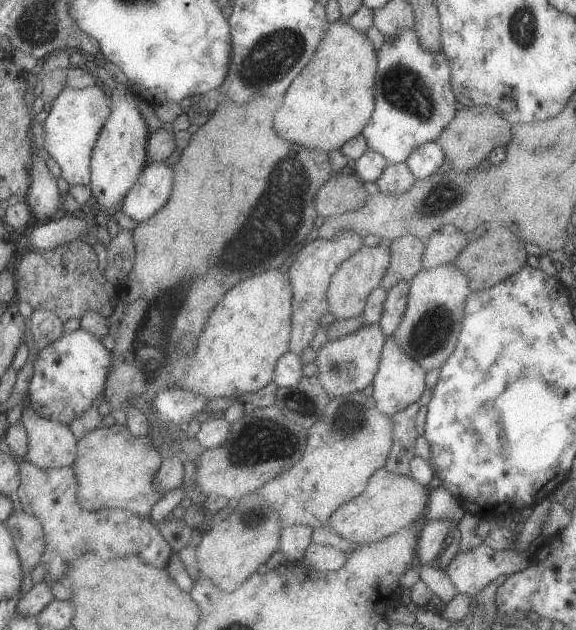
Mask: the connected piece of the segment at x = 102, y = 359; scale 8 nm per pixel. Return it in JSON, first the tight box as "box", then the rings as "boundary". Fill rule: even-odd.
{"box":[29,327,114,425],"boundary":[[[81,327],[72,333],[67,333],[58,339],[56,343],[48,345],[40,351],[37,363],[34,381],[32,381],[31,391],[29,393],[30,405],[42,416],[66,425],[72,425],[76,419],[80,419],[84,413],[94,409],[98,401],[105,397],[104,390],[108,389],[110,375],[114,367],[114,353],[110,351],[100,337],[94,335],[92,331]]]}

